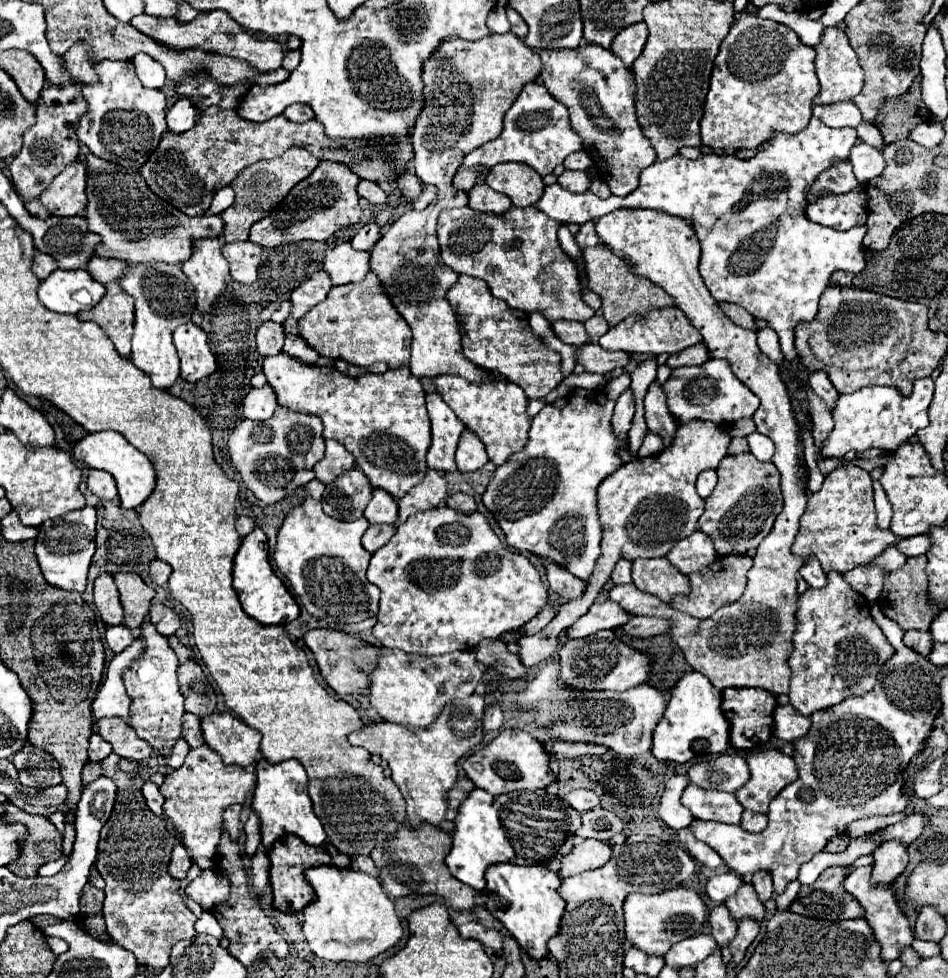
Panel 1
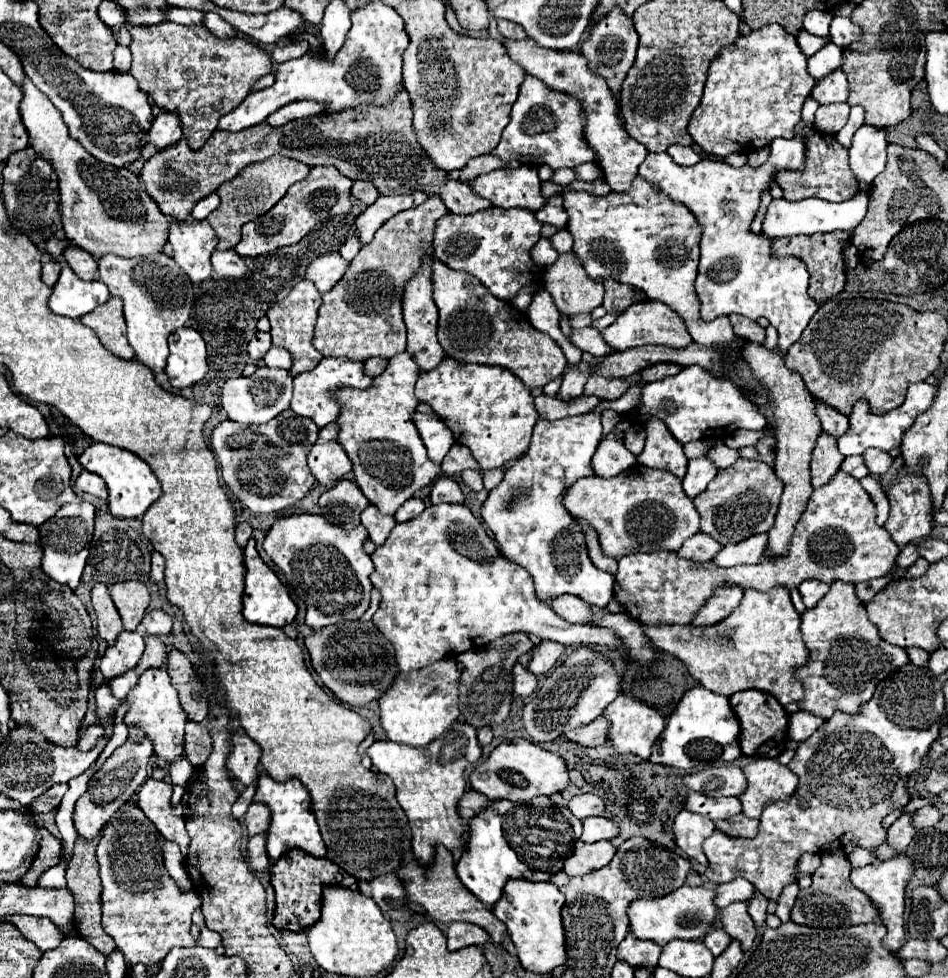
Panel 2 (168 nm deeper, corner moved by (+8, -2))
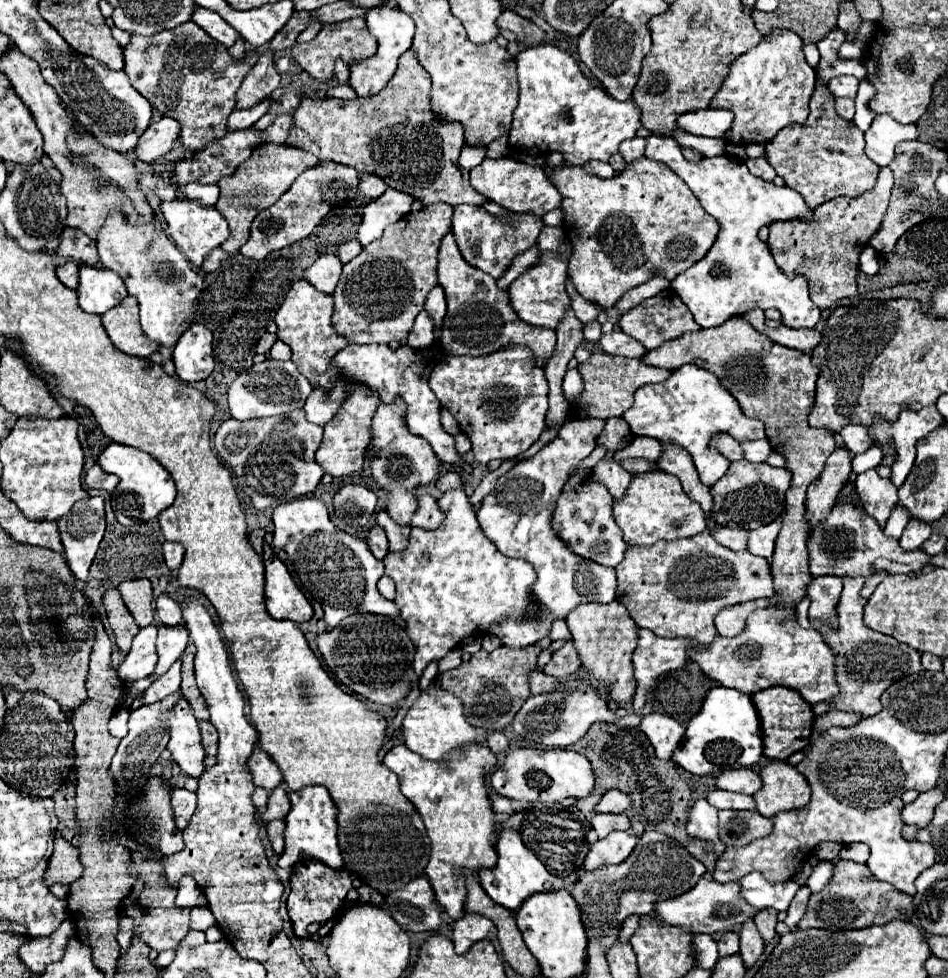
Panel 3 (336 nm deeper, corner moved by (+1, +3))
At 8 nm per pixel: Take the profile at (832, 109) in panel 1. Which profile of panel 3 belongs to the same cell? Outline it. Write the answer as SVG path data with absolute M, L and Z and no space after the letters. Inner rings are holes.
M837 99L835 109L837 109L837 115L841 115L841 117L851 121L853 115L855 115L855 101L853 99Z

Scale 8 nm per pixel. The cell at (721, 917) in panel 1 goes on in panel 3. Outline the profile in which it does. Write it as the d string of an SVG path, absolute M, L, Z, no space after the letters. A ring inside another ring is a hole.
M727 931L719 937L717 941L719 945L719 955L721 957L731 957L731 955L737 955L739 953L739 935L733 933L733 931Z

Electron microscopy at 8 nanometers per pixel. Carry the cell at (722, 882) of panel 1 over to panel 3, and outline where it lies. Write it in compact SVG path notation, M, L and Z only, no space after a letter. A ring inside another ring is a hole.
M749 873L739 883L745 901L749 901L757 909L775 909L775 911L787 911L789 903L793 901L799 889L799 885L793 879L773 883L761 877L761 873Z

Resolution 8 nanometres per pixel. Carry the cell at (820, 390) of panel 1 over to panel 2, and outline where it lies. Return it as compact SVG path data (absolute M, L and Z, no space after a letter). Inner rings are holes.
M814 400L814 404L816 404L816 416L822 422L822 430L826 430L828 434L832 434L834 438L838 434L844 434L846 432L848 418L844 414L840 414L836 408L824 404L822 400Z

